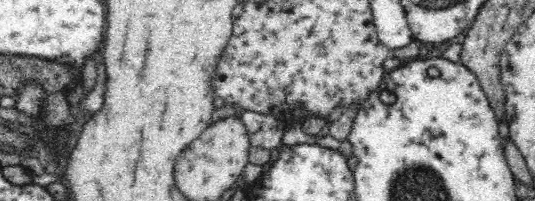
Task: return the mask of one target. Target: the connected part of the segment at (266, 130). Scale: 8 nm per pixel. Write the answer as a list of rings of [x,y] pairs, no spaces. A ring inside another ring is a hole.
[[[247,111],[240,115],[250,135],[251,146],[272,149],[282,143],[282,136],[286,132],[286,124],[272,114],[260,114]]]

